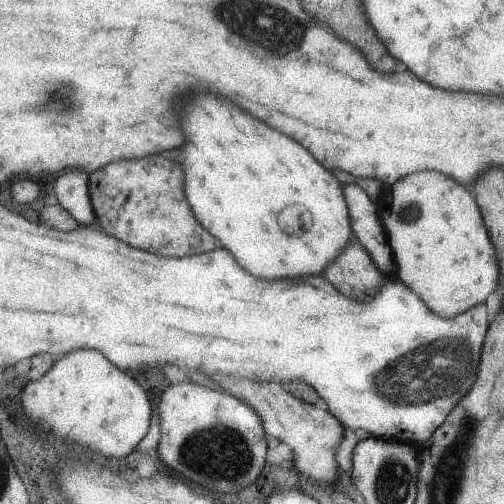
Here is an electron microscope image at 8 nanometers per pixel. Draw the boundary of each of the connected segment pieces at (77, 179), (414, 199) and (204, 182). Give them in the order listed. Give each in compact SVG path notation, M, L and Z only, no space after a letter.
M67 172L55 178L51 186L63 206L81 226L96 224L96 213L90 196L90 176L83 172Z
M415 172L387 188L378 202L394 250L397 276L441 317L454 318L485 302L501 282L498 250L471 190L441 172Z
M215 92L187 96L179 118L187 140L183 148L187 172L185 194L201 225L230 252L235 252L236 260L254 276L275 280L303 274L322 275L354 235L349 206L339 180L321 166L305 146L251 116L251 112L239 108L235 102L229 104L229 98L217 96Z

